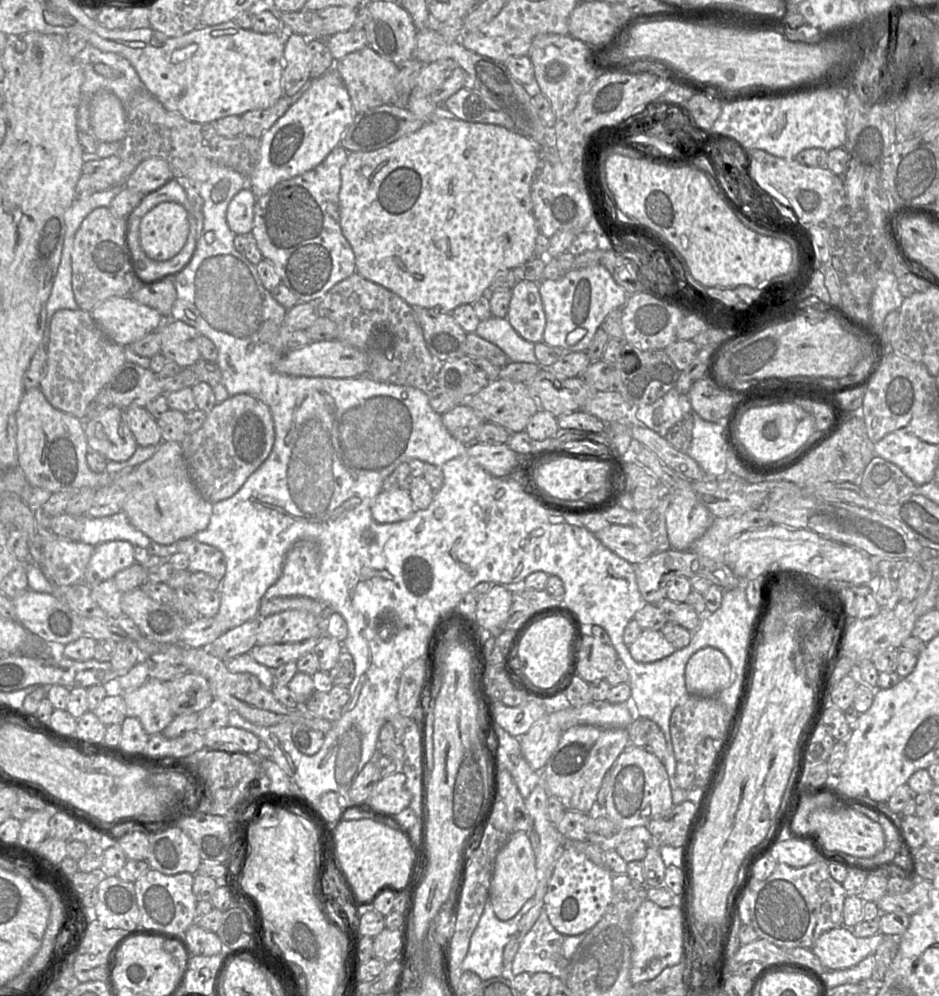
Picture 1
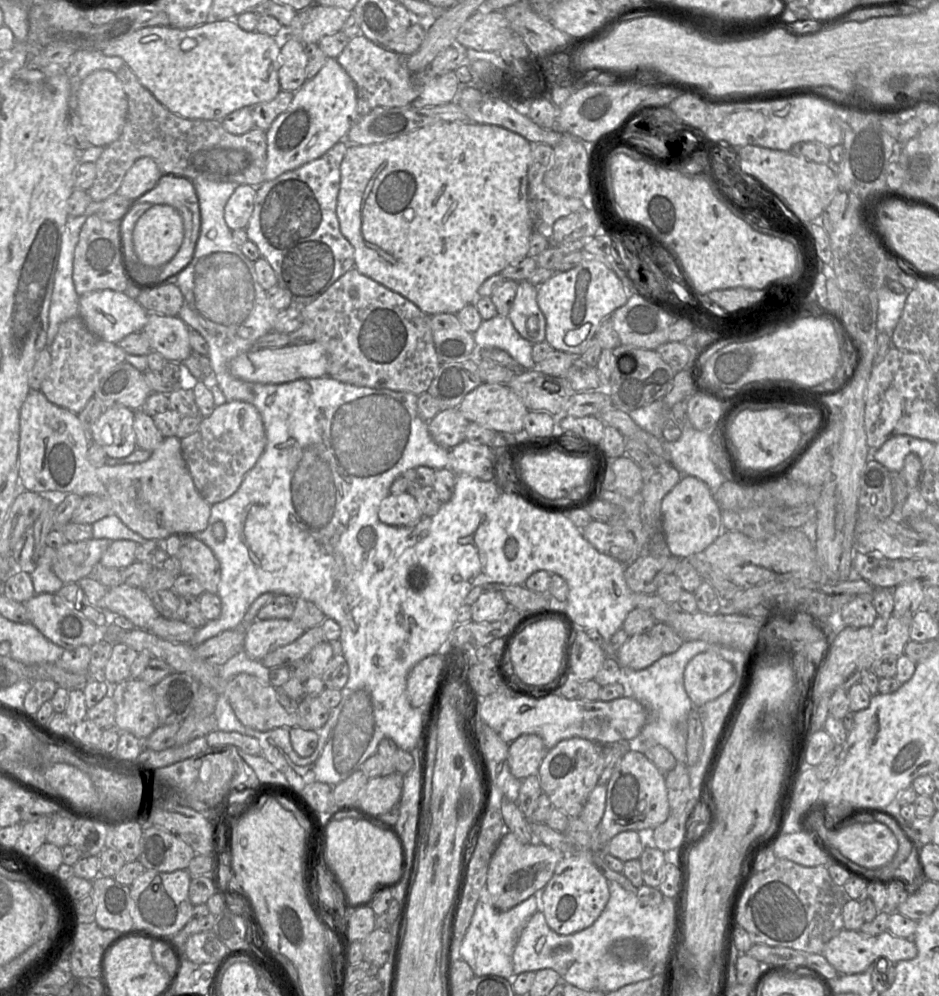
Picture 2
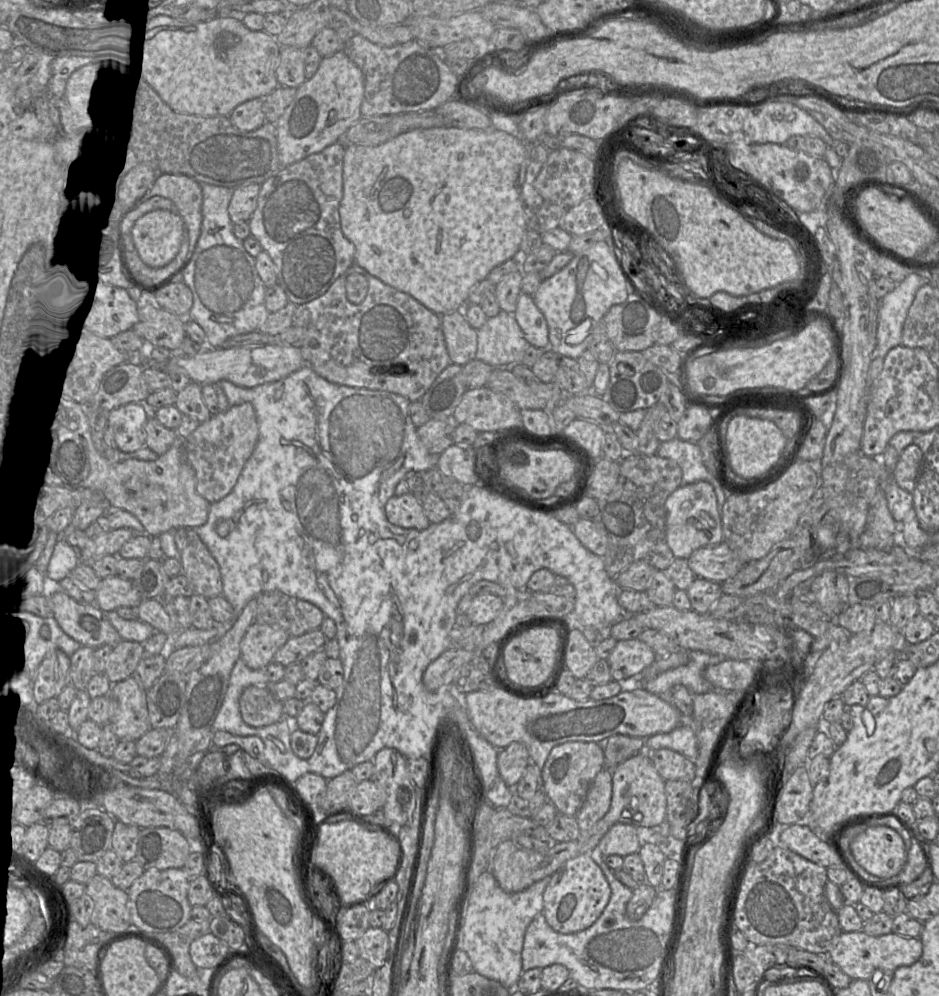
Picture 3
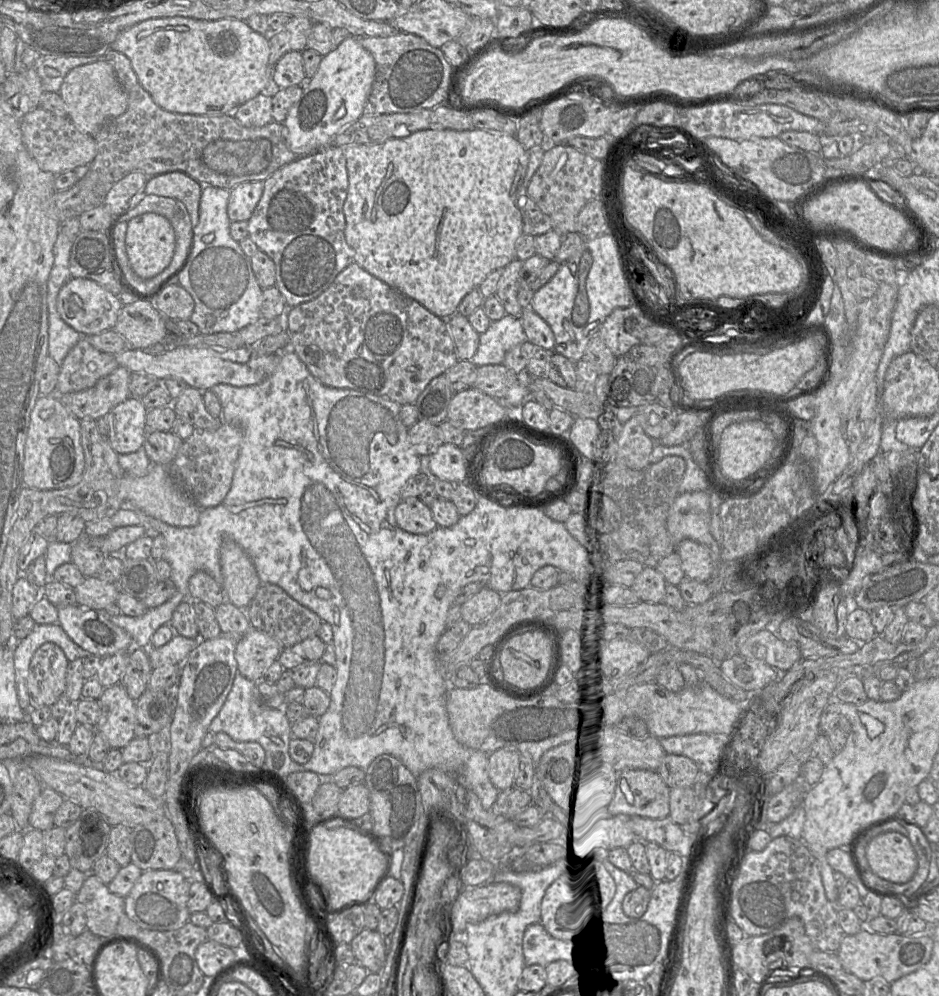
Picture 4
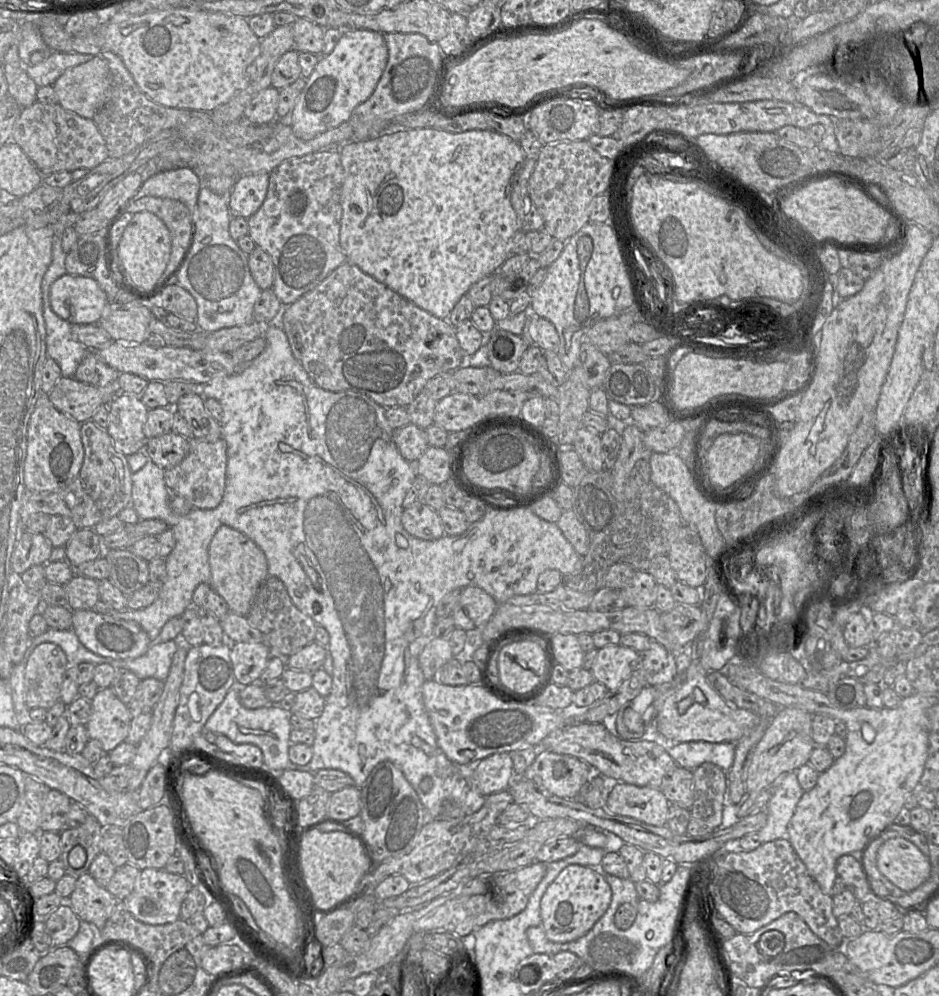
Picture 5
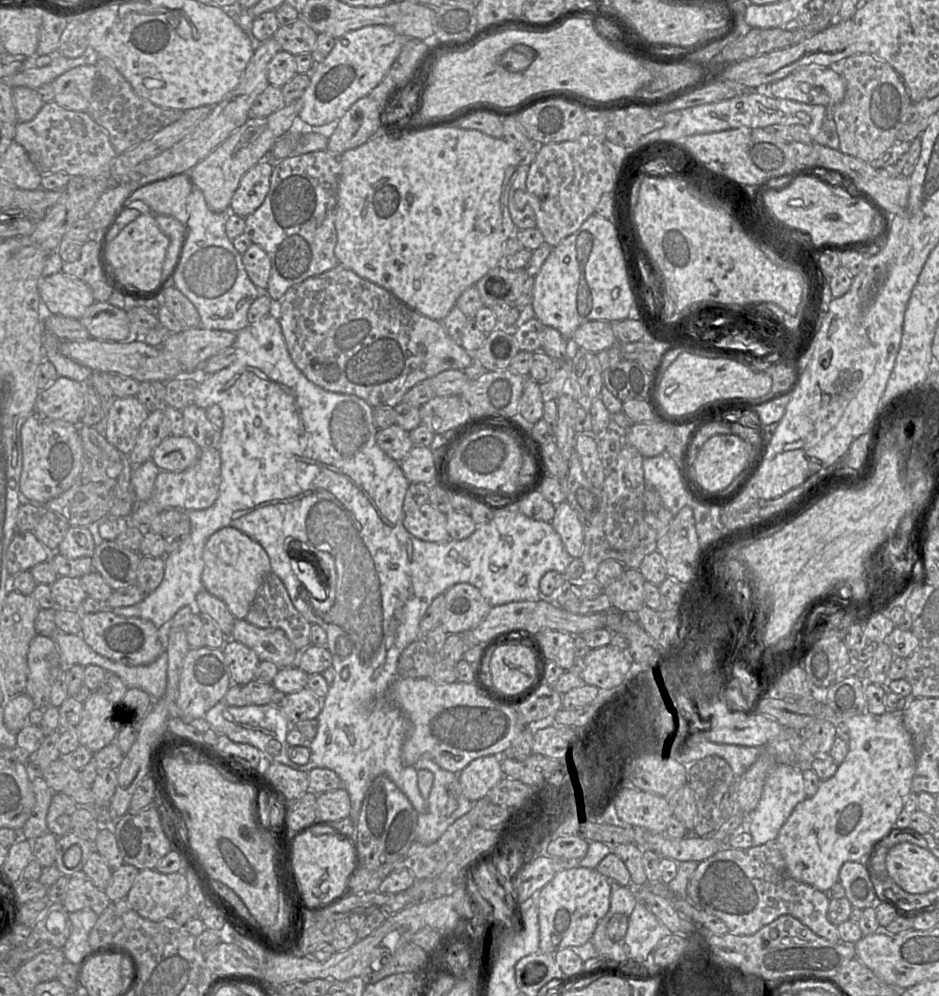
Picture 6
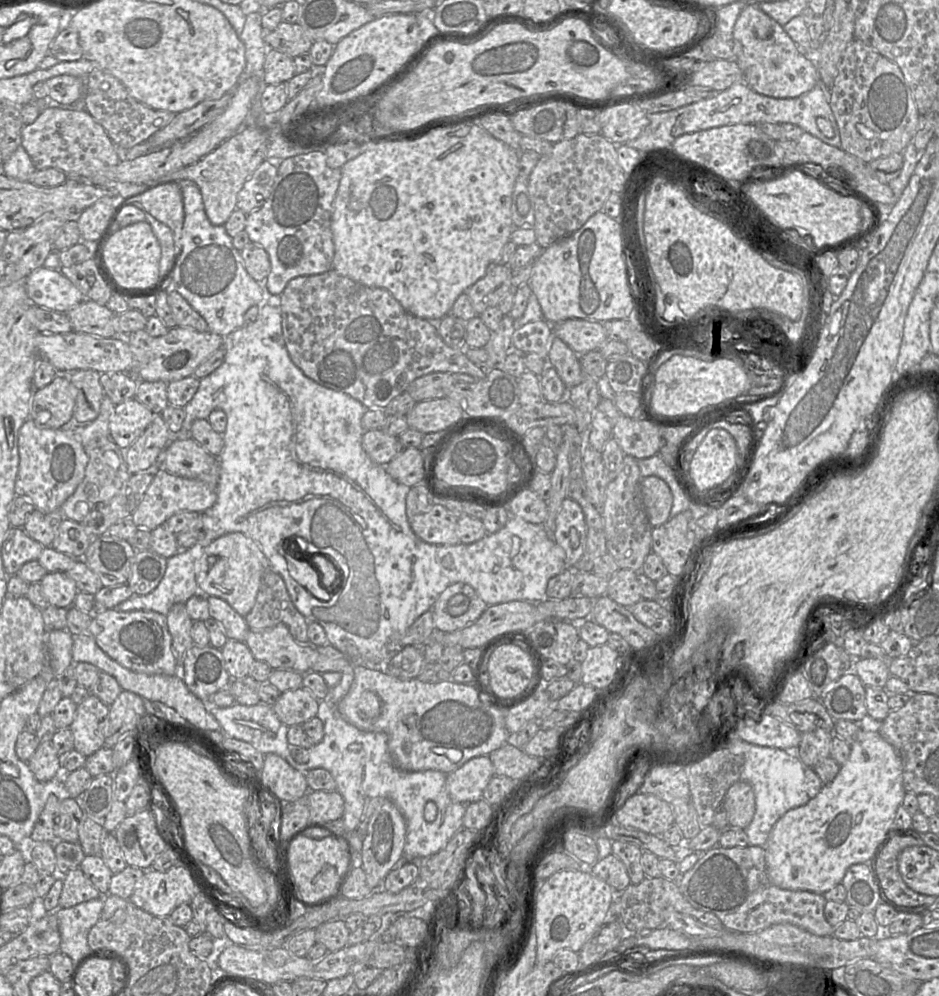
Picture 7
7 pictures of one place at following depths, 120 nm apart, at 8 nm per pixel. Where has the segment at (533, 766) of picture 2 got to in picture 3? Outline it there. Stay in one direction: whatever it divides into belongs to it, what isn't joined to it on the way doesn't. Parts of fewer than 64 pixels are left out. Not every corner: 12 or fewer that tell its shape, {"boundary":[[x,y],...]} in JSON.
{"boundary":[[512,742],[498,749],[500,777],[514,788],[531,762],[527,748]]}

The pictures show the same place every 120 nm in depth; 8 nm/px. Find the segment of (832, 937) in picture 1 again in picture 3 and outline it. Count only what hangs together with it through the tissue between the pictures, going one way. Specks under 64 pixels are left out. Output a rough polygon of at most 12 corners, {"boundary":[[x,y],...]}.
{"boundary":[[842,932],[829,958],[852,980],[917,962],[919,937]]}

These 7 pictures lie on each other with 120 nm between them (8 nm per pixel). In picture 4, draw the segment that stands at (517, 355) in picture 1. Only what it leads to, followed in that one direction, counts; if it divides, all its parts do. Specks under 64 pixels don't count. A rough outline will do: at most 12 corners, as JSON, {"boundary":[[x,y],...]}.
{"boundary":[[505,314],[479,335],[475,366],[502,364],[527,340],[520,317]]}

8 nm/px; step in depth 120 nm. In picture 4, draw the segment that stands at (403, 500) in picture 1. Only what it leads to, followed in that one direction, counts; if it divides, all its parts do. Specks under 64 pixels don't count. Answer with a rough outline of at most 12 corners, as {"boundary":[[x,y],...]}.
{"boundary":[[419,498],[401,501],[394,514],[399,528],[428,534],[438,527]]}

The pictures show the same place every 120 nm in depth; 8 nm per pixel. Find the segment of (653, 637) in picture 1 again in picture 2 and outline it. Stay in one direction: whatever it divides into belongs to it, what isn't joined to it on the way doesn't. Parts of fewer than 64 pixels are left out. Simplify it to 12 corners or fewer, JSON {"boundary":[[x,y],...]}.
{"boundary":[[649,634],[630,636],[615,655],[621,667],[645,669],[662,656]]}

